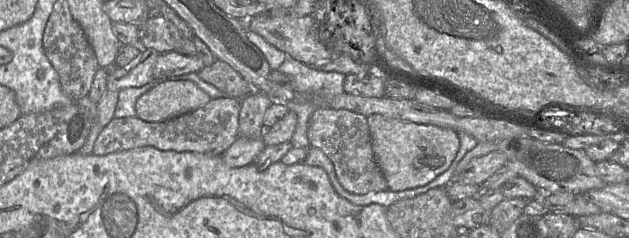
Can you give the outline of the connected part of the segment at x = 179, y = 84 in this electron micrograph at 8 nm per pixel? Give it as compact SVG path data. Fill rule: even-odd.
M163 80L138 98L136 117L147 122L164 122L193 112L210 100L192 81Z

